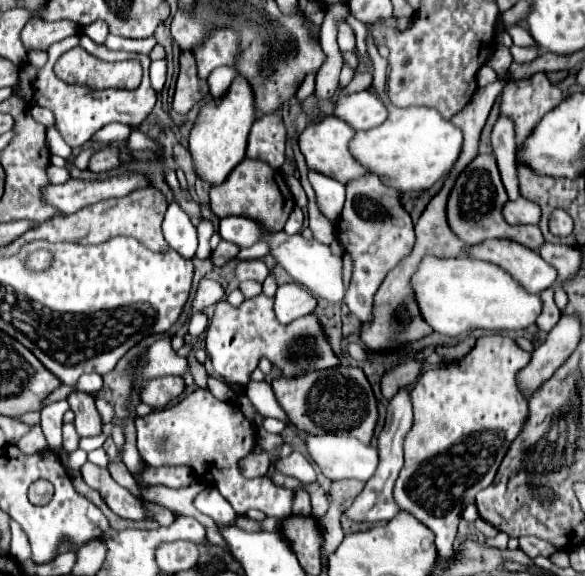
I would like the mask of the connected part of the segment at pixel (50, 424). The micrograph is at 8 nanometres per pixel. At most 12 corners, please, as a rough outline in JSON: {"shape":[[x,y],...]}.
{"shape":[[66,401],[46,405],[42,431],[48,447],[60,445],[60,419],[68,411]]}

